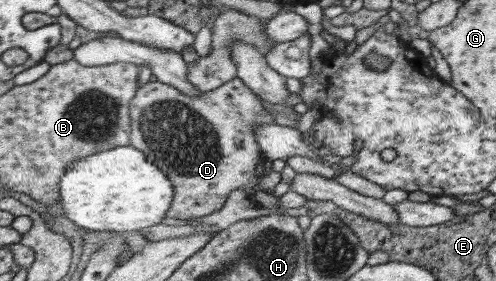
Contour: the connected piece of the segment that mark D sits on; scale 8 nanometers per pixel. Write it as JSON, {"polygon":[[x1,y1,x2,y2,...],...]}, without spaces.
{"polygon":[[236,77,214,91,203,92,200,97,188,97,175,86,158,79,146,82,138,88,131,101,131,123,132,145,147,154,147,160,158,165,174,181,175,203,168,211,168,217,186,220,206,217,220,211,234,190,244,188,250,196,260,192,263,173,259,169,264,156,259,138,256,137,256,128,258,124,274,122,260,103,260,96,247,87,242,79]]}

